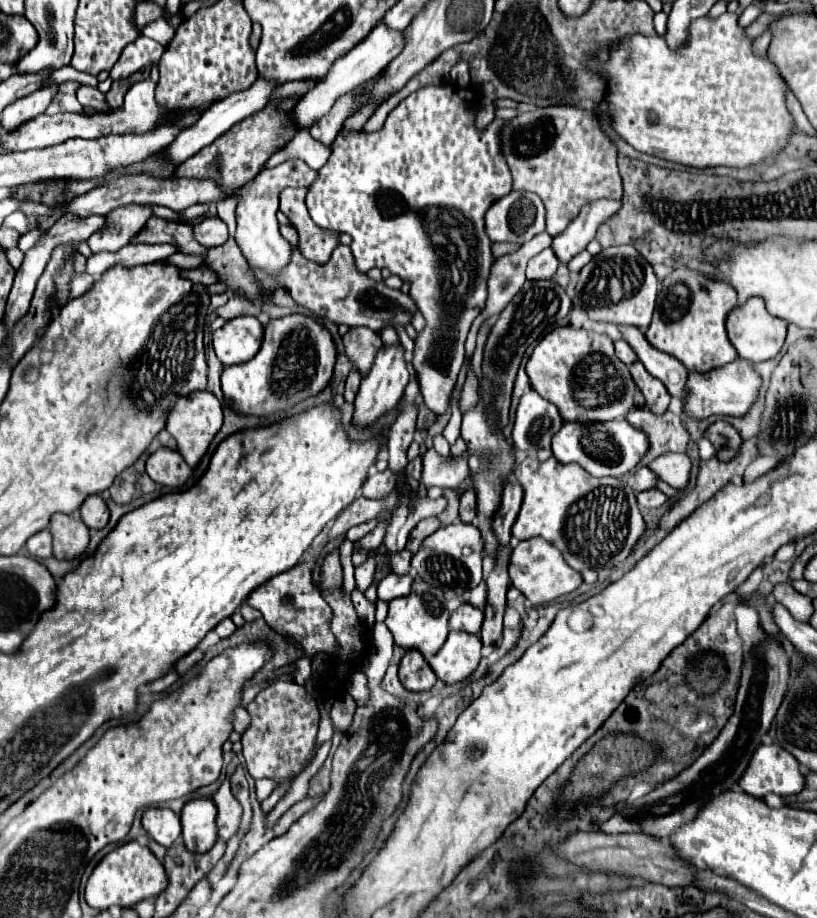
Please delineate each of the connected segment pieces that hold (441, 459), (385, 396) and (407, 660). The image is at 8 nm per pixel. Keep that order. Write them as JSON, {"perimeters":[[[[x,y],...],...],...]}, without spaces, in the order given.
{"perimeters":[[[[430,448],[424,454],[424,466],[422,466],[422,484],[424,486],[434,486],[438,484],[440,488],[458,488],[460,482],[468,478],[468,452],[462,456],[440,456],[434,448]]],[[[392,344],[392,346],[382,346],[380,354],[376,354],[376,360],[366,374],[366,378],[360,384],[360,392],[356,396],[356,412],[354,412],[354,424],[364,428],[378,420],[382,414],[392,410],[404,396],[404,388],[408,384],[408,368],[404,360],[404,346],[402,344]]],[[[406,650],[400,662],[400,682],[410,692],[422,692],[434,686],[436,674],[424,660],[420,650]]]]}

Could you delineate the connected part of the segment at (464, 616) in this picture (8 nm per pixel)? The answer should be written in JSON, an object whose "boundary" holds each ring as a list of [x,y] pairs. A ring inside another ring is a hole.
{"boundary":[[[462,604],[458,610],[452,612],[450,628],[452,630],[464,630],[464,632],[470,632],[470,634],[478,634],[482,620],[484,620],[482,610],[474,608],[472,604]]]}

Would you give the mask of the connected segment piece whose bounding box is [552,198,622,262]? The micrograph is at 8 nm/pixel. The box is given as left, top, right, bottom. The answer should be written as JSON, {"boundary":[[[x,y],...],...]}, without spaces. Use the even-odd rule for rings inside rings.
{"boundary":[[[596,200],[590,202],[588,206],[584,206],[584,210],[580,210],[578,218],[574,218],[568,228],[560,234],[556,234],[554,238],[554,254],[558,256],[560,262],[568,262],[572,256],[576,256],[578,252],[582,252],[586,248],[586,244],[596,236],[596,230],[608,220],[612,218],[612,214],[616,214],[620,210],[622,202],[616,200]]]}

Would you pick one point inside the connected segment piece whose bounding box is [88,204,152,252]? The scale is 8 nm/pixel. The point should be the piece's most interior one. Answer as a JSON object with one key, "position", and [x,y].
{"position":[123,223]}

